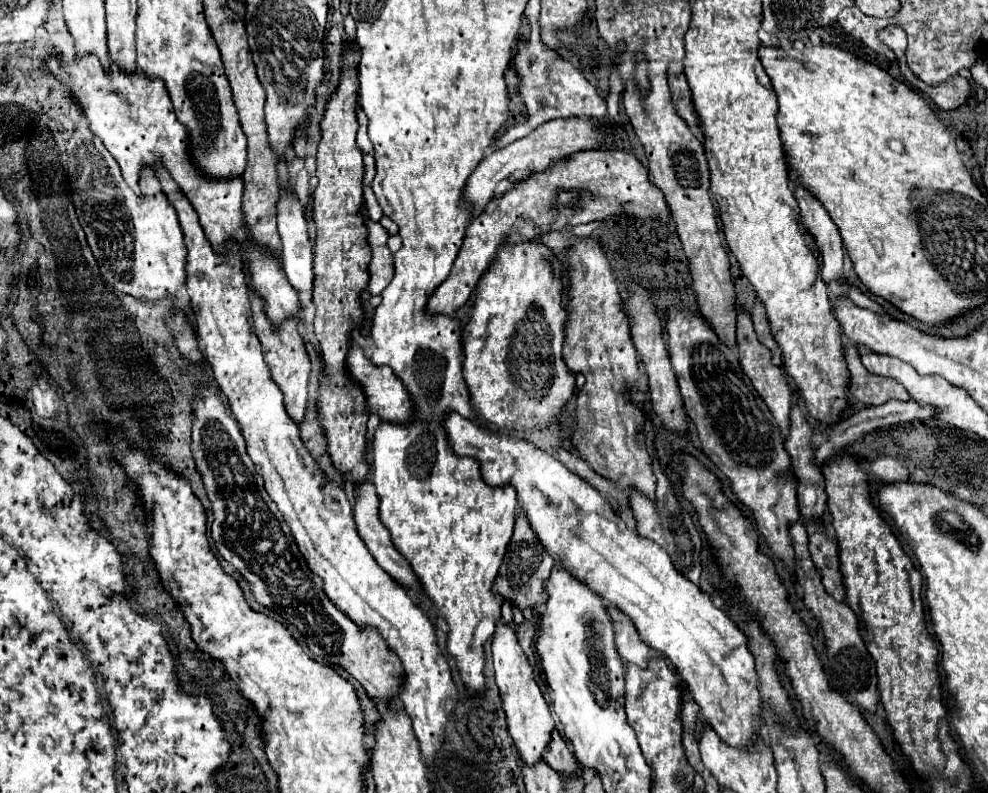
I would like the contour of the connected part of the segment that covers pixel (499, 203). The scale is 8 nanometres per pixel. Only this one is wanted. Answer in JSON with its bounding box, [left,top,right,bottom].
[428,150,670,316]

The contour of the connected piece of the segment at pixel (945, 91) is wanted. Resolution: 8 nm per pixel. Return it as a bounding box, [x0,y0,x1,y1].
[916,76,970,110]

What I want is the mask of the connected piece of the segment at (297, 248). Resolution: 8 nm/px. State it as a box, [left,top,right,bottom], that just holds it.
[278,188,314,296]

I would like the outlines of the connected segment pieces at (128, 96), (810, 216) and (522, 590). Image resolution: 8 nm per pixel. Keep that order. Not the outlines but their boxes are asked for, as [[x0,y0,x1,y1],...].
[[46,56,246,252],[794,184,844,282],[494,514,554,610]]

